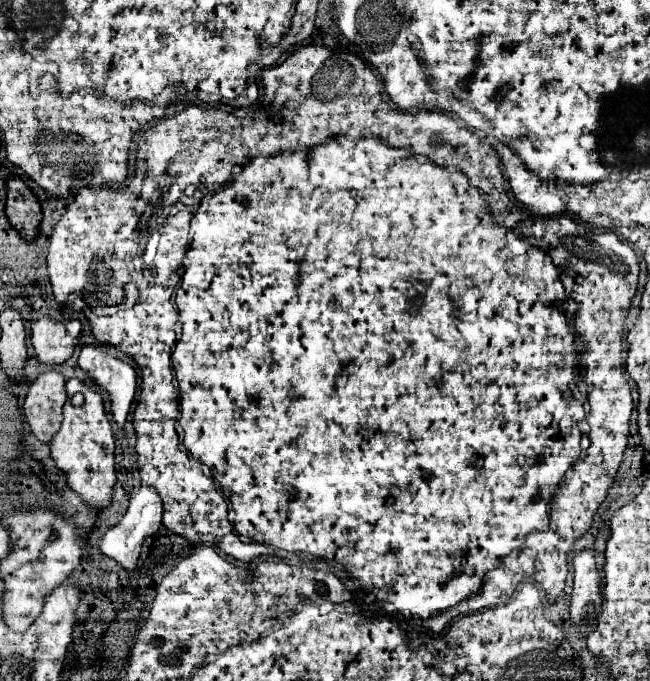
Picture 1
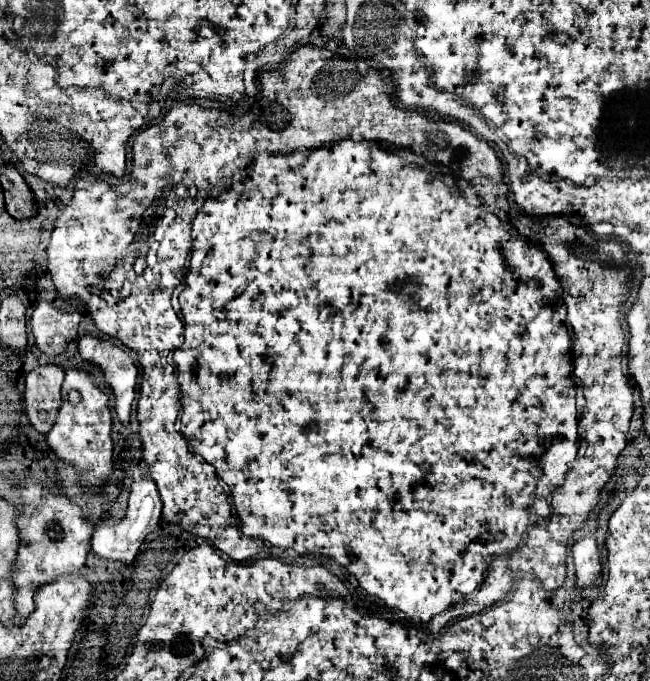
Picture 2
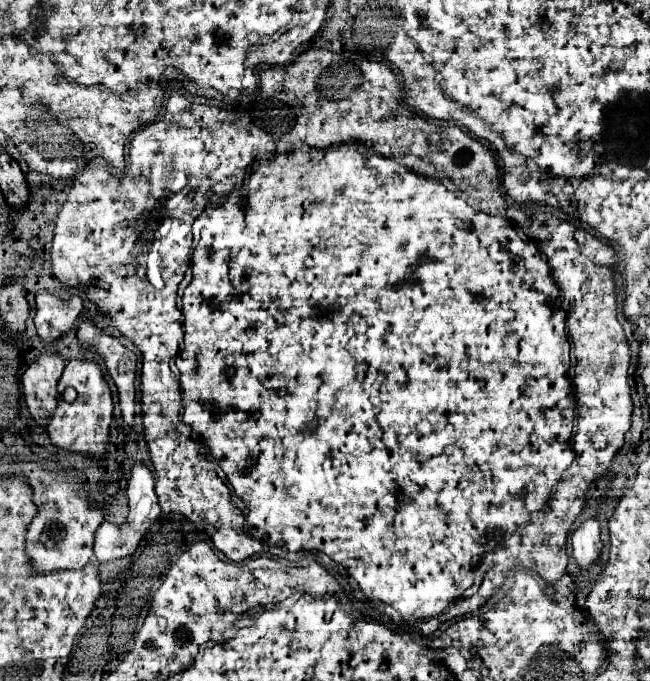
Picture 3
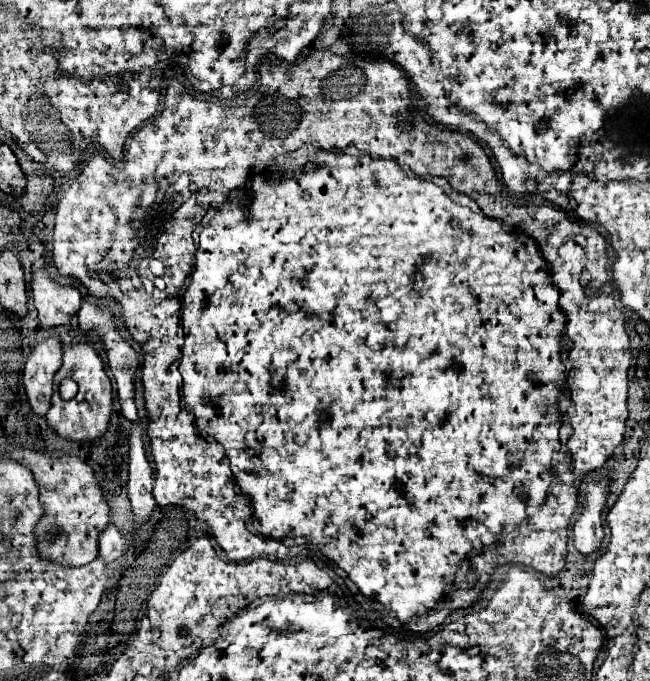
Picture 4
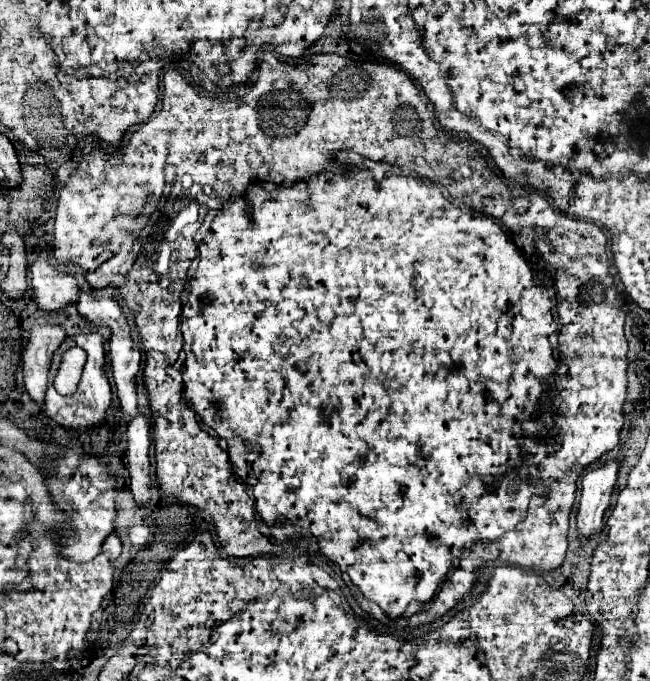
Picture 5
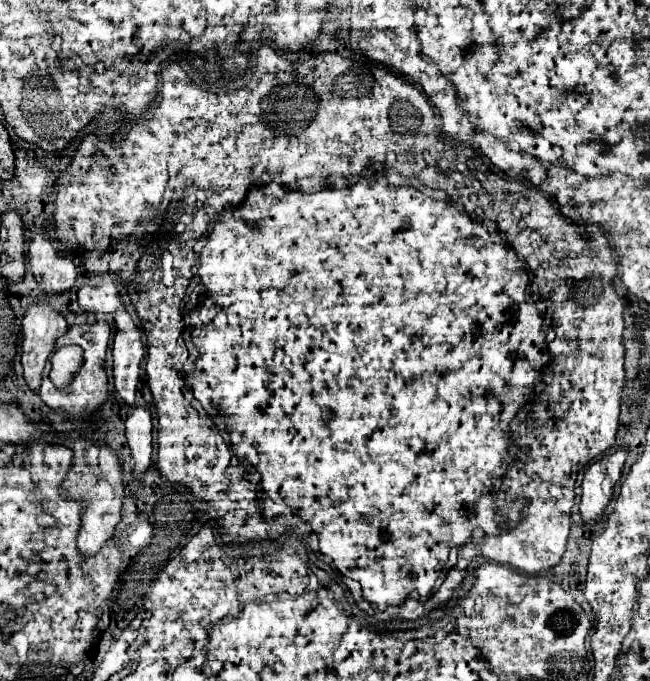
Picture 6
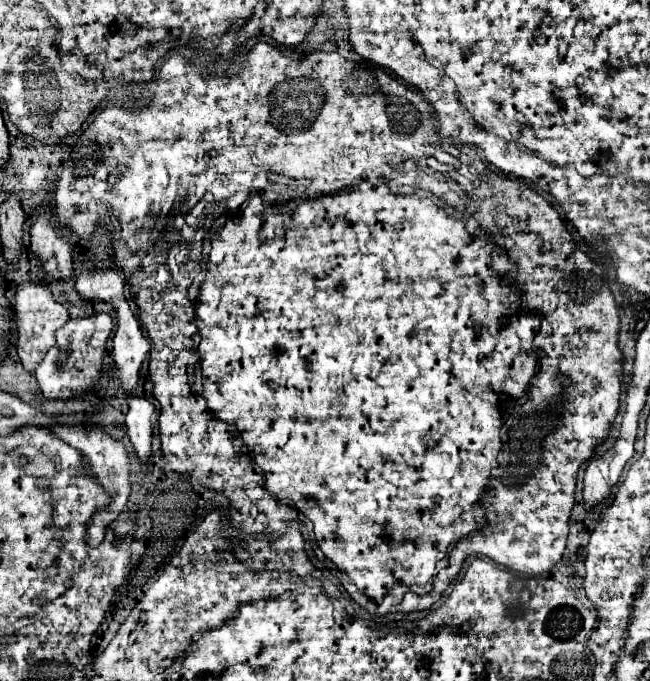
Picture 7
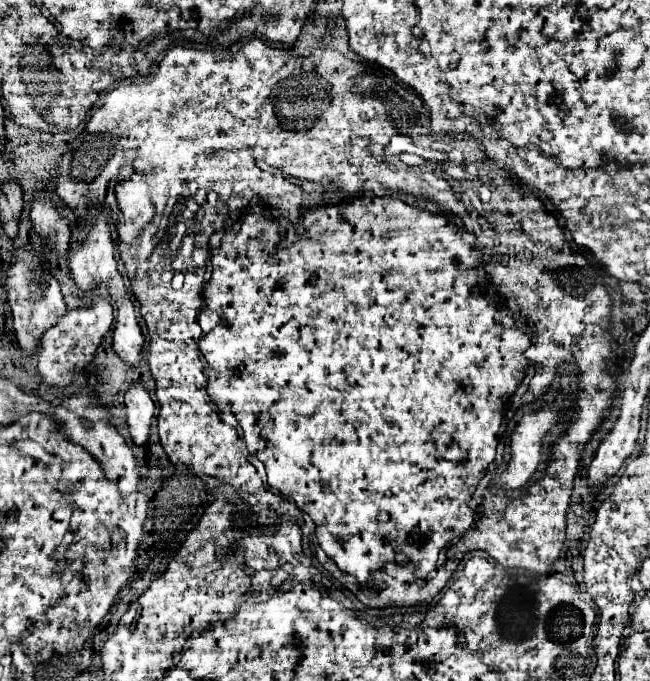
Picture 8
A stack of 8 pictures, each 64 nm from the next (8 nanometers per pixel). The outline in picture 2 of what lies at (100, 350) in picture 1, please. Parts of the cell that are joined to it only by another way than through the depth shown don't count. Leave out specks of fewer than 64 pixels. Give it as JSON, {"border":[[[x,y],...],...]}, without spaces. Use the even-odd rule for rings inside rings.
{"border":[[[82,334],[78,338],[78,350],[84,360],[102,368],[106,382],[116,394],[118,420],[122,424],[128,424],[132,402],[136,396],[136,376],[138,376],[130,352],[92,334]]]}

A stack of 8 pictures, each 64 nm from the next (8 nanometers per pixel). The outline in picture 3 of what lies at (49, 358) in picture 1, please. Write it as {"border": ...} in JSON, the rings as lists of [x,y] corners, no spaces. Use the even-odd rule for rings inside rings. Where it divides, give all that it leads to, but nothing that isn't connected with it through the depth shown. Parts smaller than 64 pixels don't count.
{"border":[[[40,290],[36,294],[36,318],[34,318],[40,338],[46,342],[60,338],[74,326],[82,310],[84,306],[80,296],[70,296],[68,300],[62,300],[50,290]]]}

